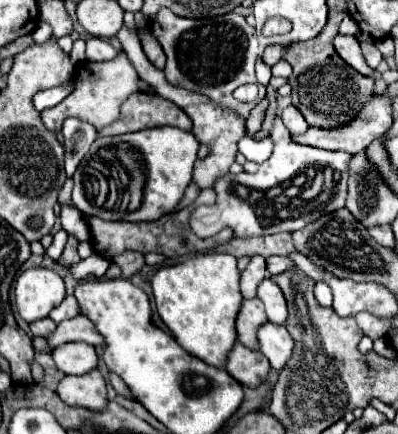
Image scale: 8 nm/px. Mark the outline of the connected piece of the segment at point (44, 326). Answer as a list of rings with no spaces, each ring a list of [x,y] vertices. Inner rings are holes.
[[[46,317],[46,319],[42,319],[42,321],[36,321],[36,323],[30,325],[30,331],[32,331],[36,337],[48,337],[54,329],[56,329],[56,323],[54,323],[50,317]]]

